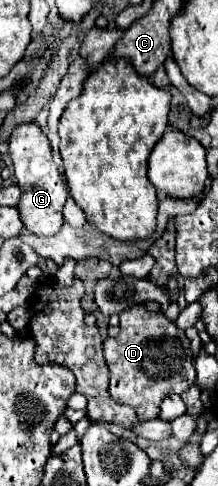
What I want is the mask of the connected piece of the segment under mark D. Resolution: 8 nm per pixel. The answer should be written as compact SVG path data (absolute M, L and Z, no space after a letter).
M143 304L127 308L125 312L119 314L119 334L115 338L107 338L103 342L103 354L105 362L109 366L109 394L115 402L127 404L137 412L139 420L155 420L159 416L159 404L161 400L173 392L171 388L171 378L173 376L195 376L195 362L191 358L189 350L189 338L185 332L177 330L175 322L165 318L161 312L149 312Z

